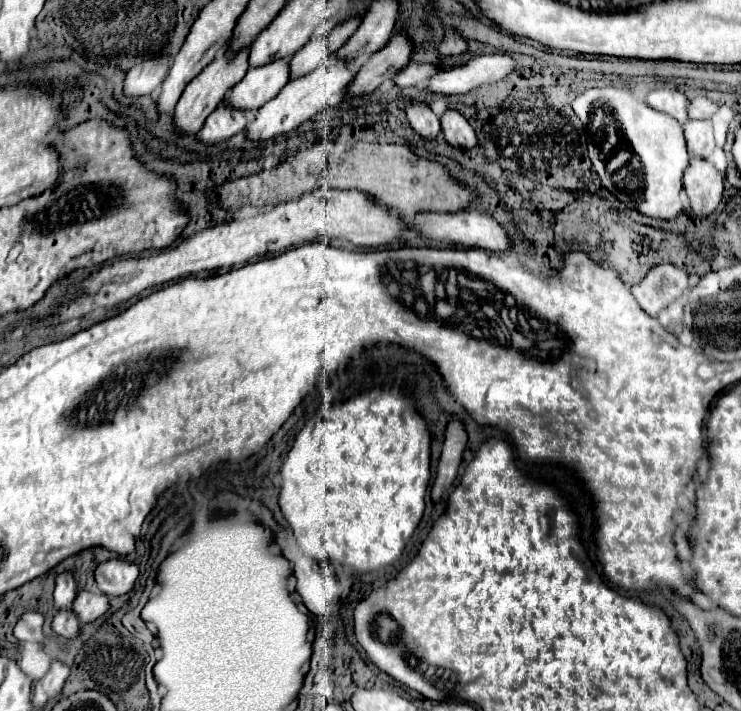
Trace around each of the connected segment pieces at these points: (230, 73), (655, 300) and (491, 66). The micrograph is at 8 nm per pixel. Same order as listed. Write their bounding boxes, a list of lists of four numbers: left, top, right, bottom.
[[174,46,250,134],[632,264,688,316],[424,52,516,96]]

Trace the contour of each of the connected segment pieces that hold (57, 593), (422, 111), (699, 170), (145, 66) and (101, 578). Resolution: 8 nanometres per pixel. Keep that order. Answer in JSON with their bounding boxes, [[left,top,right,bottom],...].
[[54,574,76,610],[406,102,440,138],[684,158,724,218],[124,54,170,96],[96,560,138,596]]

